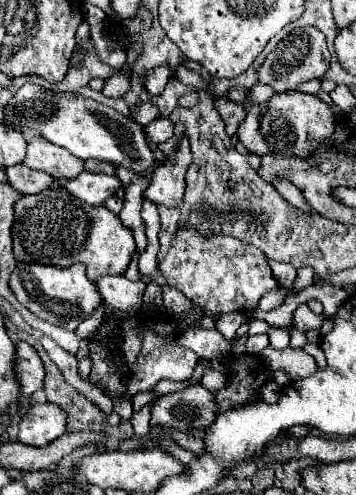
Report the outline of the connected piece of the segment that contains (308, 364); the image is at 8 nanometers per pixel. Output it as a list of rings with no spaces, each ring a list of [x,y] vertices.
[[[266,347],[262,351],[262,359],[276,371],[276,369],[284,369],[294,381],[298,379],[306,379],[308,375],[316,373],[316,361],[314,357],[306,355],[302,349],[284,349],[284,351],[276,351],[272,347]]]

